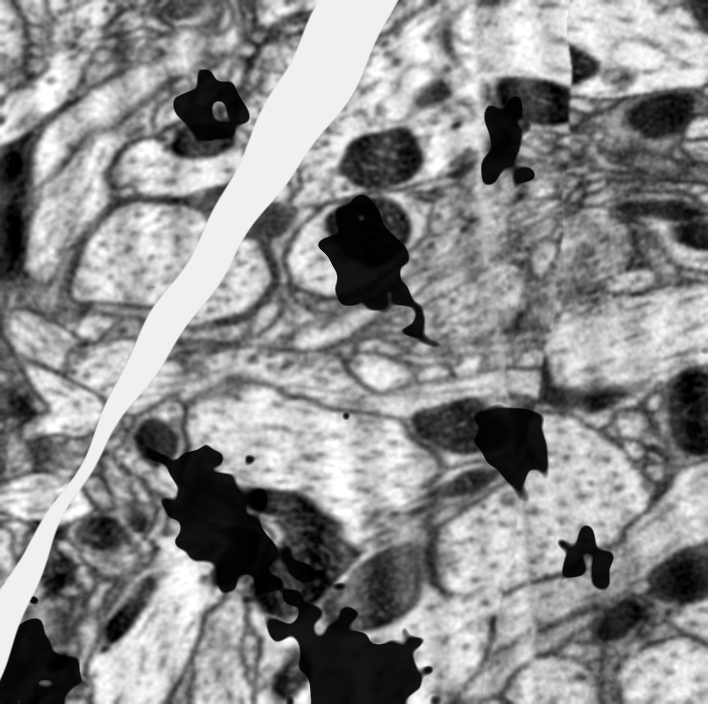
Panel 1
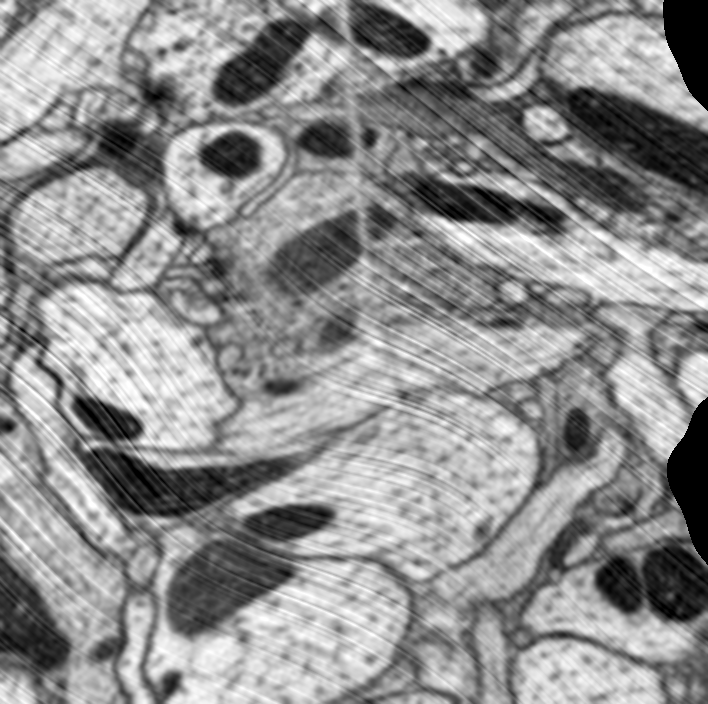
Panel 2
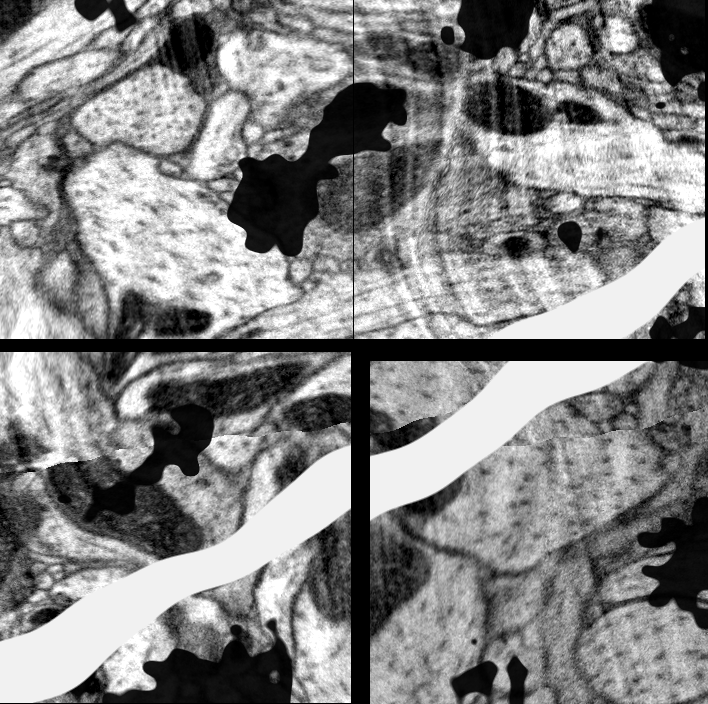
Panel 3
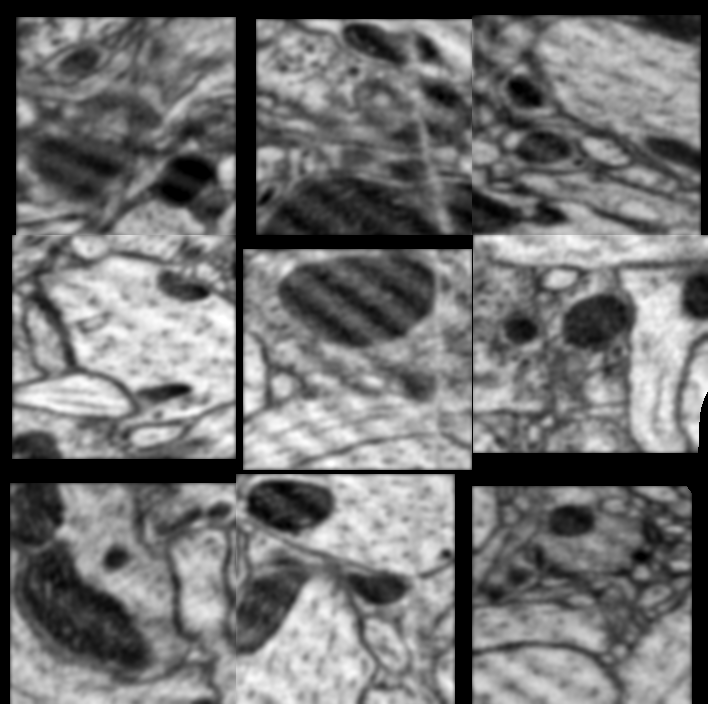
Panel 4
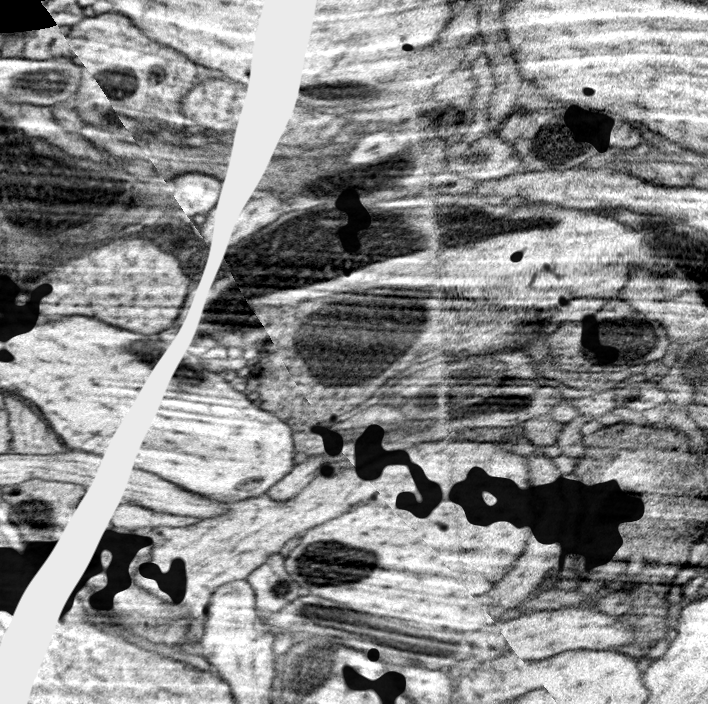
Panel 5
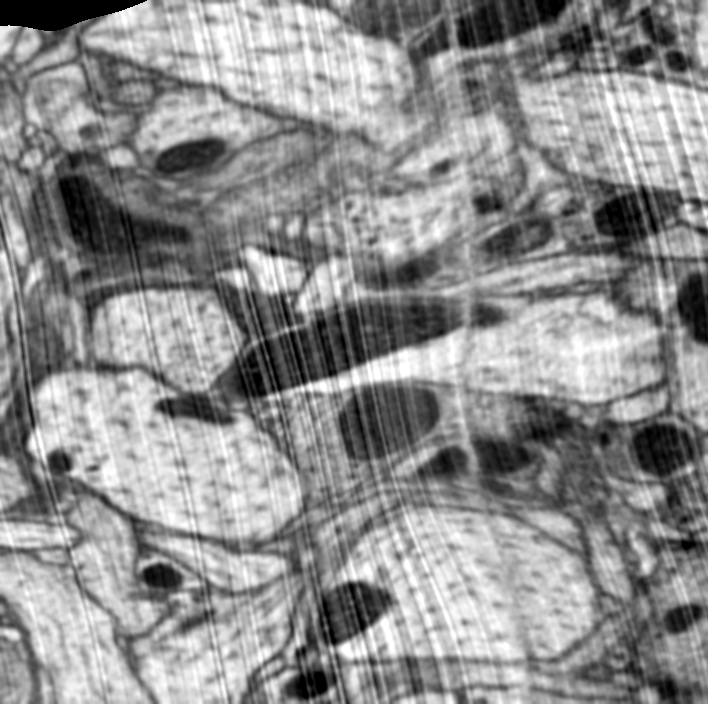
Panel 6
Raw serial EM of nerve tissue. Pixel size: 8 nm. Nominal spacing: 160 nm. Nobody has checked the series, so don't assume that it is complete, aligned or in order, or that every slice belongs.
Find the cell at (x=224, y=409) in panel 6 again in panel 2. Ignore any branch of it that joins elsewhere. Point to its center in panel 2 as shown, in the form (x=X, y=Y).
(x=128, y=367)

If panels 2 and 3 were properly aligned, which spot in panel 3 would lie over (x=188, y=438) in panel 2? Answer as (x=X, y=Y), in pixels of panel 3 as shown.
(x=272, y=323)

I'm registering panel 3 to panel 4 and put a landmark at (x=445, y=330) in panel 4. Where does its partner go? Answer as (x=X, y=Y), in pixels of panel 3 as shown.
(x=424, y=224)

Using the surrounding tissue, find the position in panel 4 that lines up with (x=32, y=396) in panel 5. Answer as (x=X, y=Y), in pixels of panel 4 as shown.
(x=52, y=326)

